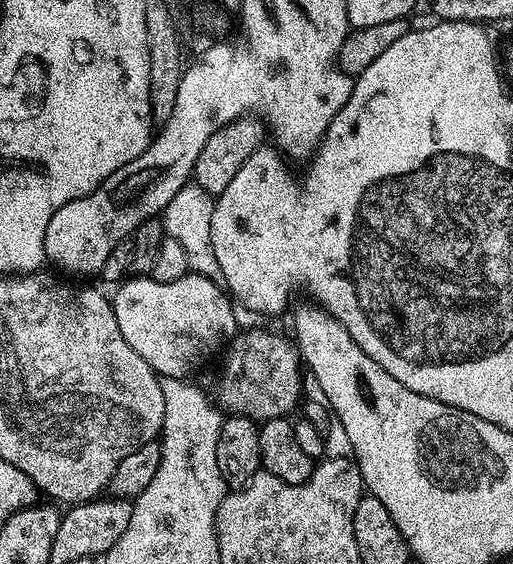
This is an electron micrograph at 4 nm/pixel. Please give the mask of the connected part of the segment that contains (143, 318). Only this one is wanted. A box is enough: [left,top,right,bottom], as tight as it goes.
[111,272,238,378]

